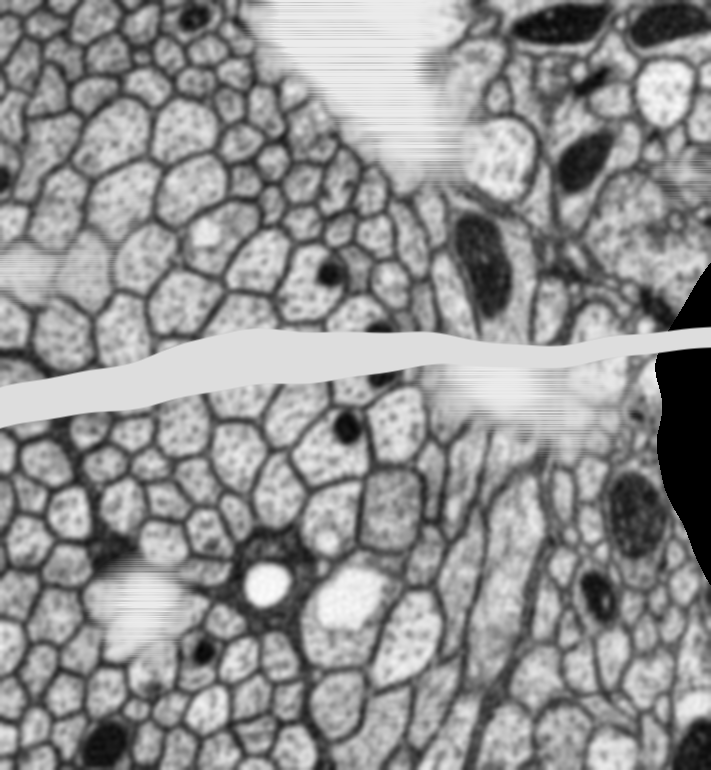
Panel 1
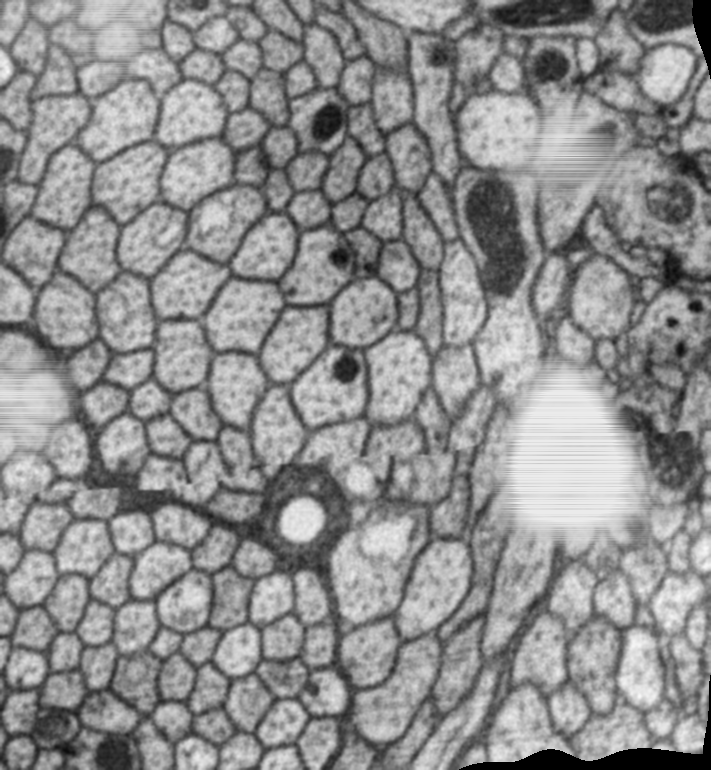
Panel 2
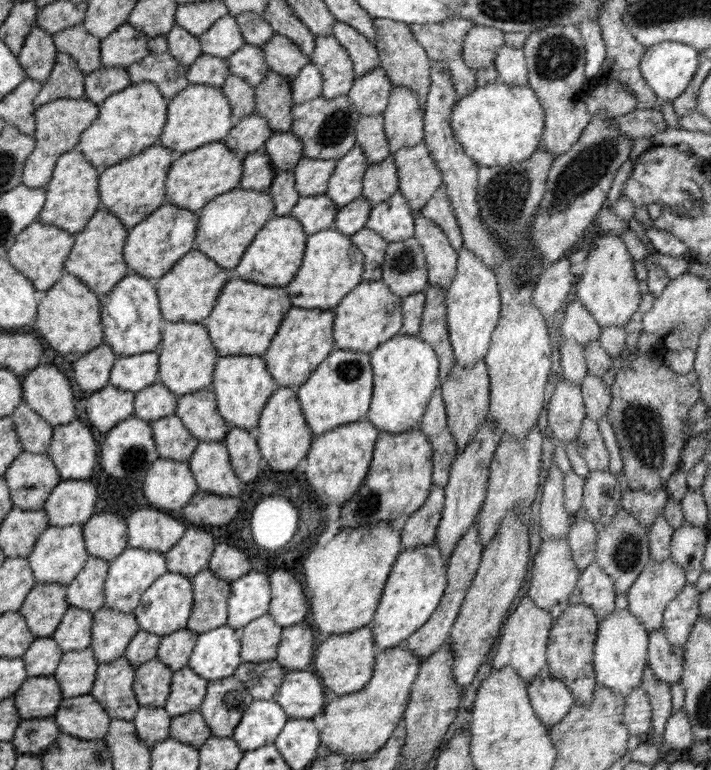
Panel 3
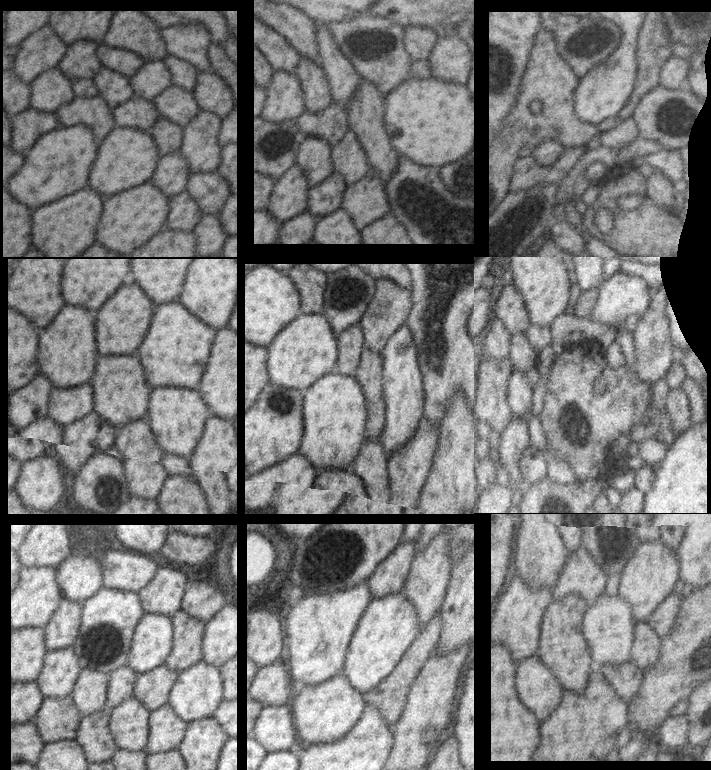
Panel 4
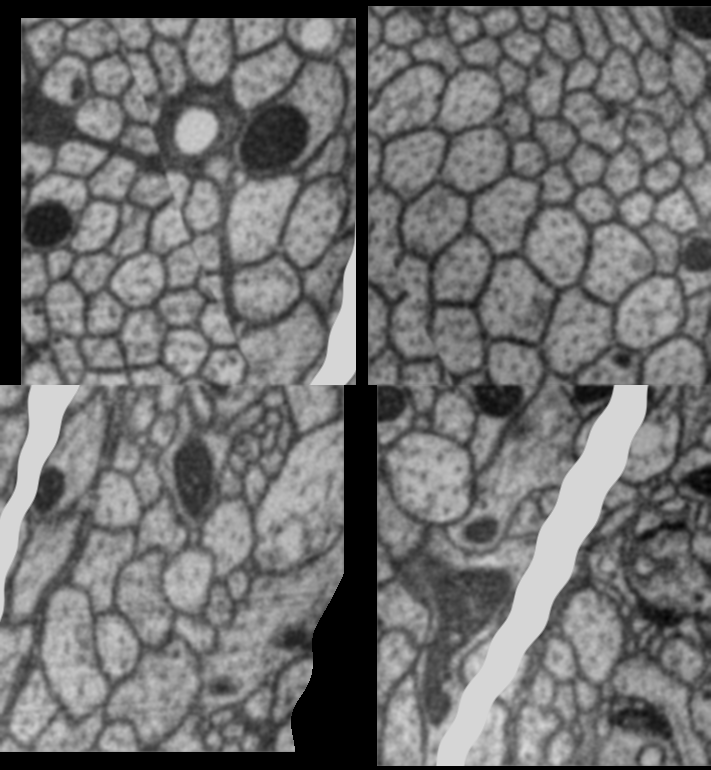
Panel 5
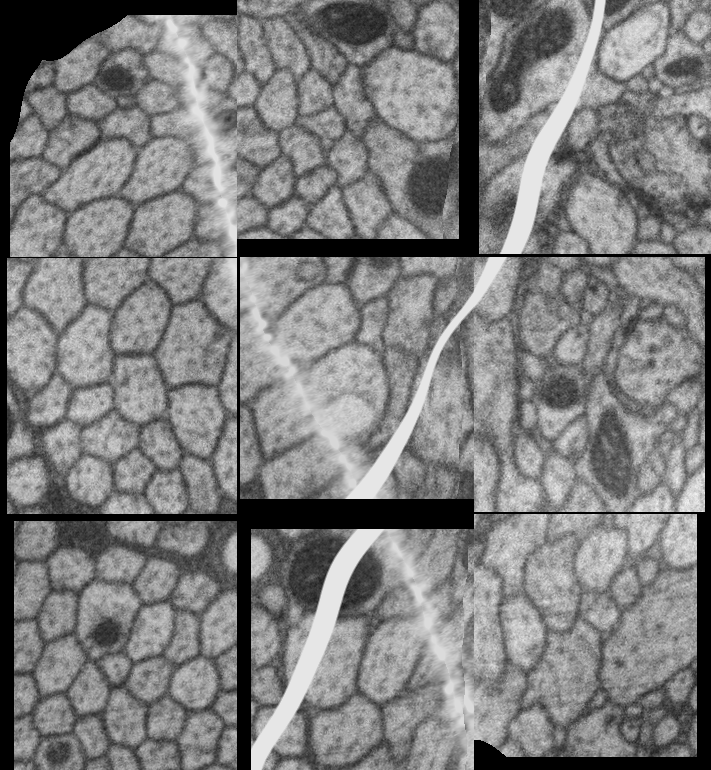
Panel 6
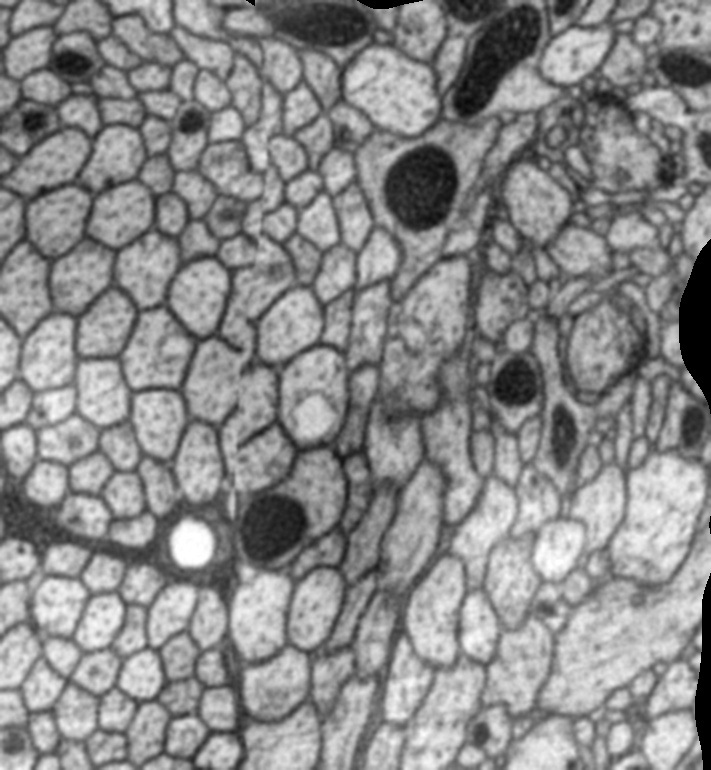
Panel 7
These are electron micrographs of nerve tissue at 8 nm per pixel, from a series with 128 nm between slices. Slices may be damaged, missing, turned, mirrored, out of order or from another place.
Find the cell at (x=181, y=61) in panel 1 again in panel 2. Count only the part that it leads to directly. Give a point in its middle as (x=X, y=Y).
(x=178, y=42)

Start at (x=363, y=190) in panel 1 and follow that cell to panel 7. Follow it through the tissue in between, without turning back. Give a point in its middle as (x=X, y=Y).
(x=301, y=192)

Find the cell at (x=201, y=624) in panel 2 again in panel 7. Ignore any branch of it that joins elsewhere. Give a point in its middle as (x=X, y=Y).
(x=103, y=619)

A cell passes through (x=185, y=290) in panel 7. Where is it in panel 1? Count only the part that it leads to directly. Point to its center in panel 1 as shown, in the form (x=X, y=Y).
(x=260, y=265)

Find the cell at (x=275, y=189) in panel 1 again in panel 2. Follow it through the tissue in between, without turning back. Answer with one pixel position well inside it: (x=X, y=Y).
(x=278, y=190)

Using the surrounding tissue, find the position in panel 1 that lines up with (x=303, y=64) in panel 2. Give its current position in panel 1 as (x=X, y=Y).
(x=287, y=85)

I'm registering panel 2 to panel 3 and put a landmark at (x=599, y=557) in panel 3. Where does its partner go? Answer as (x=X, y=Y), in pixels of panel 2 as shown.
(x=614, y=556)

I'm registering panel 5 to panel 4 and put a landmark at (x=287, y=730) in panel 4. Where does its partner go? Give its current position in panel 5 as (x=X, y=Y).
(x=230, y=299)

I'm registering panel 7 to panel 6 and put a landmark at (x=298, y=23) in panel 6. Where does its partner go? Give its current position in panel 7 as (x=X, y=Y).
(x=292, y=23)

